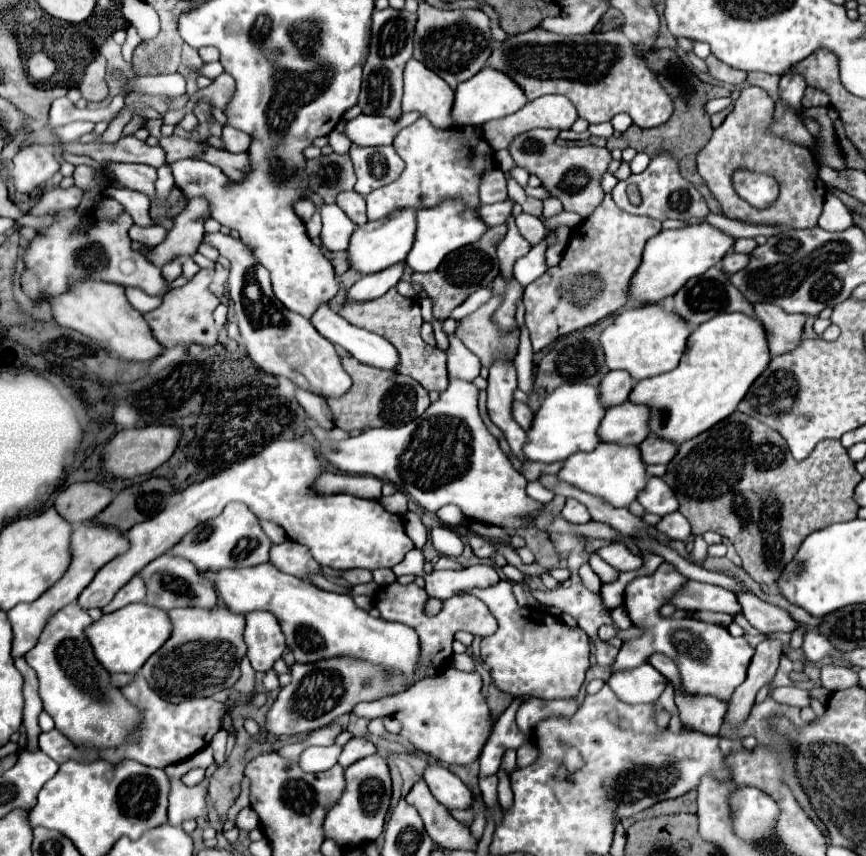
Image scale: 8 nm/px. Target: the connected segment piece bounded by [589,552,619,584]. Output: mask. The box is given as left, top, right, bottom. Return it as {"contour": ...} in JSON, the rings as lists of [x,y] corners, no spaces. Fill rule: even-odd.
{"contour":[[[593,552],[591,554],[591,558],[589,558],[589,564],[591,564],[591,568],[595,570],[595,574],[607,584],[607,582],[613,582],[613,580],[617,580],[617,576],[619,576],[619,572],[615,570],[615,568],[611,568],[597,552]]]}

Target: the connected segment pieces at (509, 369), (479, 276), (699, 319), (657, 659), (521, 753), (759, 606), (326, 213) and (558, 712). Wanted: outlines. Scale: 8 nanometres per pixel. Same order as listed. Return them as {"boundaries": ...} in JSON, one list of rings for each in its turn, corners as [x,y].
{"boundaries":[[[[495,362],[489,368],[489,386],[487,386],[487,410],[489,418],[495,426],[499,426],[519,462],[527,462],[525,454],[521,454],[525,444],[525,430],[515,422],[511,414],[513,392],[517,390],[517,374],[513,362]]],[[[507,224],[489,228],[485,232],[485,236],[469,246],[463,246],[455,252],[449,254],[447,266],[439,266],[433,272],[425,272],[425,274],[413,274],[413,282],[421,284],[423,290],[427,292],[427,296],[433,300],[433,316],[439,318],[441,322],[445,322],[449,318],[449,314],[461,306],[461,302],[465,302],[465,298],[481,288],[487,288],[493,278],[497,278],[499,274],[499,260],[497,260],[497,244],[505,238],[507,234]]],[[[715,266],[709,268],[705,274],[691,278],[681,290],[677,290],[677,294],[673,296],[673,304],[675,304],[675,312],[681,318],[685,318],[691,326],[699,326],[721,312],[743,312],[749,316],[755,314],[753,306],[749,306],[745,296],[729,282],[729,278],[723,274],[723,270],[719,270]]],[[[651,654],[649,656],[649,664],[653,666],[653,668],[657,668],[663,676],[667,676],[669,680],[673,680],[673,686],[675,686],[675,690],[677,690],[677,686],[679,686],[679,674],[677,674],[677,666],[673,664],[673,660],[671,658],[667,658],[665,654]]],[[[527,742],[527,744],[524,744],[516,750],[516,755],[517,767],[523,768],[535,762],[535,758],[537,758],[537,748],[535,748],[531,742]]],[[[741,584],[741,592],[737,594],[743,614],[751,626],[755,626],[761,634],[777,634],[777,632],[793,632],[799,624],[789,616],[787,610],[757,598],[745,584]]],[[[331,204],[331,206],[321,206],[321,216],[323,216],[323,230],[321,230],[321,242],[327,250],[331,252],[339,252],[339,250],[347,250],[349,246],[349,238],[353,234],[353,230],[357,228],[347,214]]],[[[529,698],[517,710],[517,726],[521,728],[521,732],[525,732],[525,734],[531,736],[533,734],[533,726],[537,726],[539,720],[551,718],[551,716],[571,718],[571,714],[575,710],[577,710],[577,702],[575,700],[563,700],[563,698],[555,698],[555,700]]]]}

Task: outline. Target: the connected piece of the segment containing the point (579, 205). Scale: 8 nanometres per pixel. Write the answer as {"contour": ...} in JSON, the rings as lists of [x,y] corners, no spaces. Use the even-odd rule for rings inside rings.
{"contour":[[[529,130],[513,138],[509,144],[511,158],[517,166],[525,168],[529,174],[535,174],[541,180],[541,186],[555,198],[561,200],[567,212],[575,212],[579,216],[589,216],[601,204],[605,192],[601,190],[601,174],[607,172],[611,162],[611,152],[607,148],[597,146],[559,146],[555,142],[555,130]],[[573,172],[573,176],[565,176]]]}

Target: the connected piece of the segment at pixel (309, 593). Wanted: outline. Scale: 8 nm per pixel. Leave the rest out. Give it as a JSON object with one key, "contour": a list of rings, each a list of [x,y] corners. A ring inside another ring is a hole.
{"contour":[[[271,562],[241,570],[217,570],[213,574],[199,574],[213,584],[219,600],[231,610],[243,614],[253,610],[267,610],[275,614],[287,638],[287,646],[293,650],[297,662],[351,656],[381,664],[385,668],[399,668],[403,674],[413,674],[417,666],[419,642],[415,630],[405,624],[371,618],[347,594],[325,592],[307,580],[277,570]]]}

